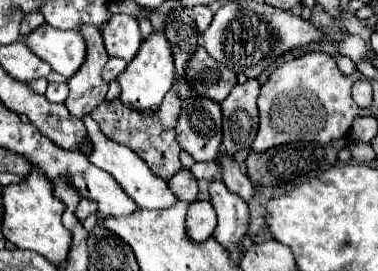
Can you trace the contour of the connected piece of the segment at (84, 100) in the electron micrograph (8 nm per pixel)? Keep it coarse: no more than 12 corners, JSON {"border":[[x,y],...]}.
{"border":[[81,27],[87,59],[69,79],[67,109],[89,115],[105,101],[101,69],[107,49],[101,31]]}

